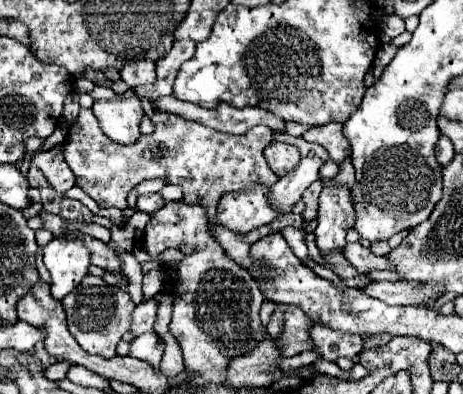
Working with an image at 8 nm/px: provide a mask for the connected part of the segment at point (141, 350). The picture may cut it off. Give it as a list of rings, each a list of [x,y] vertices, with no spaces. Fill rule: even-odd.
[[[148,332],[146,336],[138,336],[132,344],[130,344],[130,356],[132,358],[140,358],[142,361],[148,362],[152,367],[159,369],[160,351],[158,346],[162,346],[162,354],[164,354],[164,340],[160,336],[156,336],[156,332]],[[152,346],[154,350],[152,351]]]

